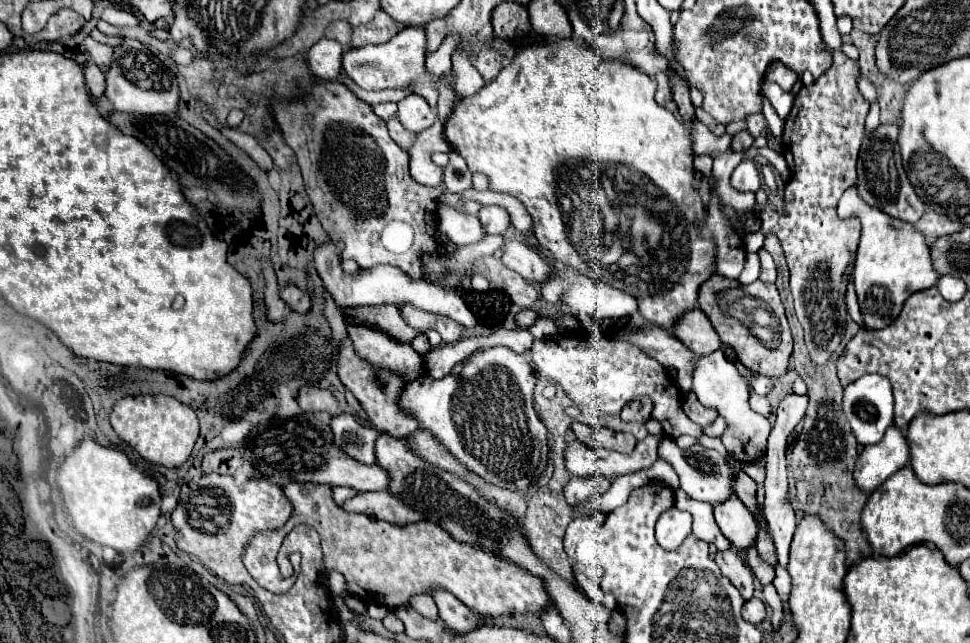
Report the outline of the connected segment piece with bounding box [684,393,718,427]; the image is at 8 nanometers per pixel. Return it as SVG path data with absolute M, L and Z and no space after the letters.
M688 393L688 395L686 395L686 399L684 399L684 407L688 409L688 417L690 417L694 423L702 425L702 427L710 425L710 423L718 417L718 413L716 413L716 411L702 407L702 403L700 403L698 399L694 399L694 395L692 395L692 393Z

